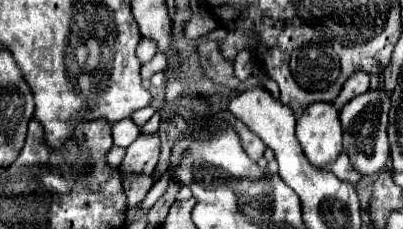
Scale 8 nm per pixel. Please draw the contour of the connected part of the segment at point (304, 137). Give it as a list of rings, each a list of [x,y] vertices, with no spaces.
[[[329,102],[309,104],[297,118],[295,134],[305,156],[317,168],[333,162],[341,154],[343,128],[339,112]]]

